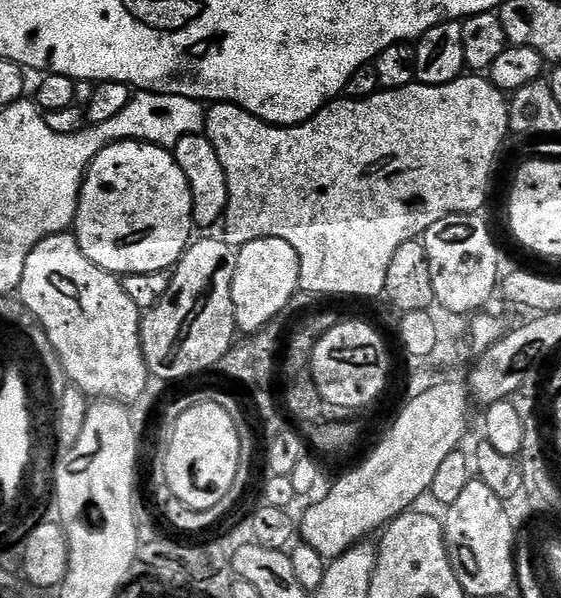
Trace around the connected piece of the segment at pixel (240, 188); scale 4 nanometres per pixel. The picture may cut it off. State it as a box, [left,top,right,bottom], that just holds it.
[205,76,509,298]

